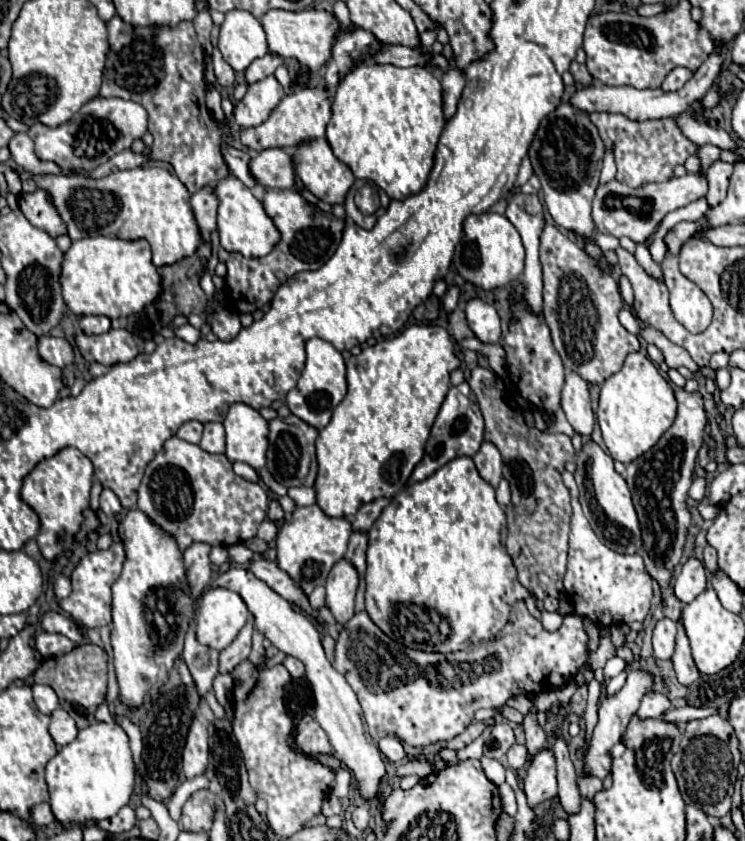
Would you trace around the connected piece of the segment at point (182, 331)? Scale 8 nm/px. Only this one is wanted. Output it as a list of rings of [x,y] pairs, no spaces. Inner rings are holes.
[[[190,324],[184,325],[182,328],[174,328],[174,334],[176,334],[176,338],[182,338],[190,344],[194,344],[198,338],[201,338],[200,330]]]

